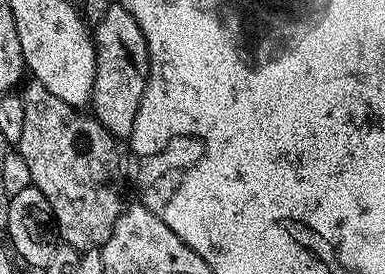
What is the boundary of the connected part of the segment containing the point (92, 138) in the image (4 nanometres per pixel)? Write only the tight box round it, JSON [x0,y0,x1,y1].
[18,80,126,252]

